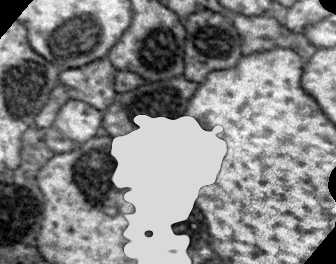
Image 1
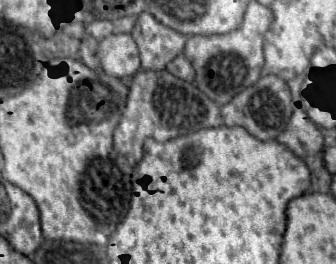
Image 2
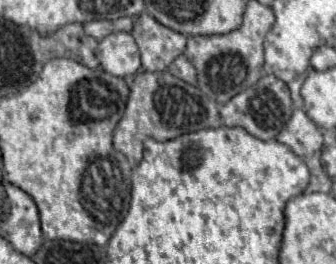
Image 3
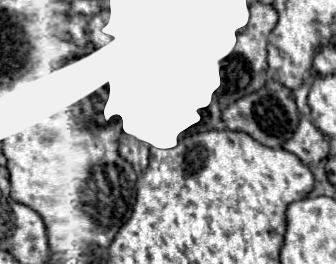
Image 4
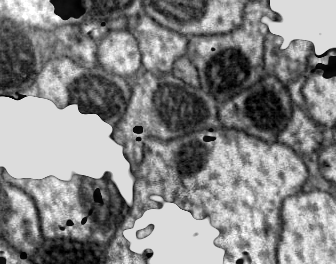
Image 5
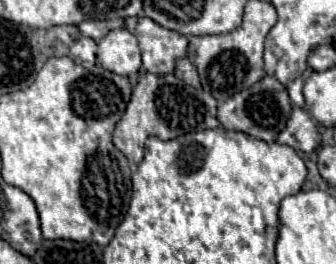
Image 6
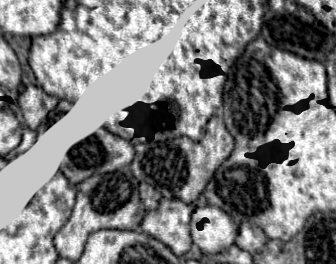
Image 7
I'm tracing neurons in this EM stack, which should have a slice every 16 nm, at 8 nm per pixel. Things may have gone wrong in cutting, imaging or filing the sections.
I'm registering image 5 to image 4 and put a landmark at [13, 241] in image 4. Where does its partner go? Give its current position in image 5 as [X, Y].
[8, 226]

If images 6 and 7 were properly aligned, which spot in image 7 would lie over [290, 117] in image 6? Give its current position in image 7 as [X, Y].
[41, 121]

